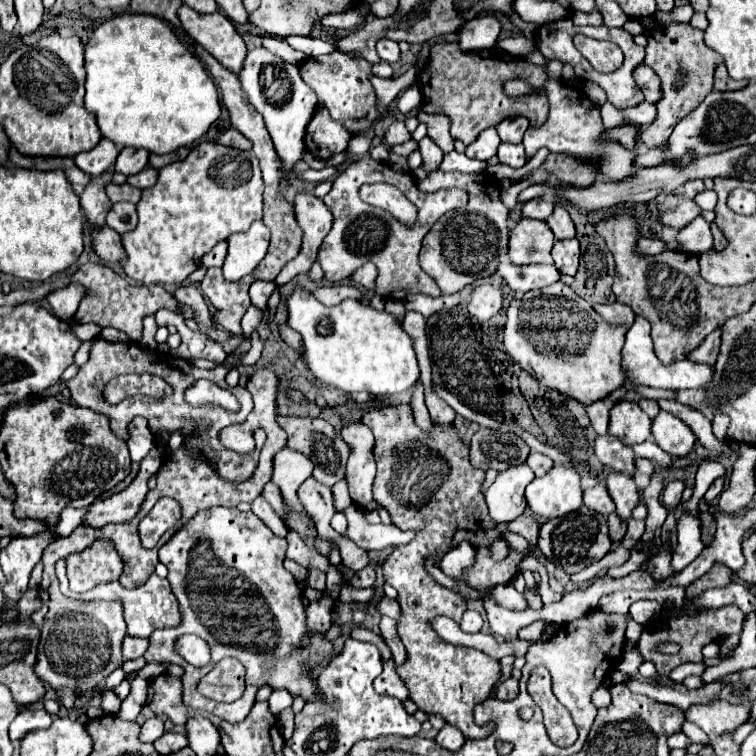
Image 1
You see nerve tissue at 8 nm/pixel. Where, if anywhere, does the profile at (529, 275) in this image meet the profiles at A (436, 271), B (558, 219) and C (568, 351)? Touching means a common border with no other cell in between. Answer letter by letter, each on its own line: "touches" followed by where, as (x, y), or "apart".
A: touches (499, 266)
B: apart
C: touches (536, 289)

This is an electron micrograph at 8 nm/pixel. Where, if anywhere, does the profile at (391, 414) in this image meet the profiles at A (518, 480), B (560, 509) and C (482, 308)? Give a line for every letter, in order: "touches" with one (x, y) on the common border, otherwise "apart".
A: touches (491, 517)
B: touches (535, 516)
C: apart

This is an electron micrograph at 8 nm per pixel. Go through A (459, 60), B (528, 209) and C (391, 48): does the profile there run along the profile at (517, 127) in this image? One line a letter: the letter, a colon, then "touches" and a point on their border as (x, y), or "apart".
A: touches (515, 116)
B: apart
C: apart

